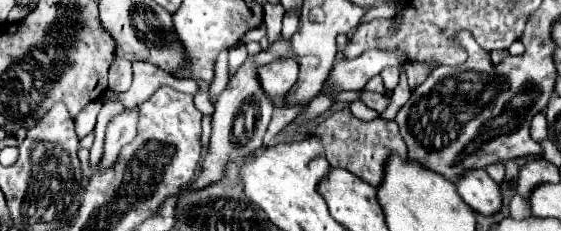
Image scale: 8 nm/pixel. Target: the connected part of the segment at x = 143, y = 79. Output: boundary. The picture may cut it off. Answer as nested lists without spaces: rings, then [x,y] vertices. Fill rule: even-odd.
[[[135,62],[133,64],[133,84],[127,92],[122,94],[113,94],[110,89],[107,89],[104,95],[100,98],[103,101],[104,97],[115,98],[131,108],[135,104],[141,104],[145,102],[151,94],[157,92],[159,86],[171,86],[173,90],[181,90],[181,92],[187,92],[187,94],[195,94],[197,92],[197,84],[193,80],[179,80],[175,76],[171,76],[169,72],[153,66],[153,64],[145,64],[145,62]]]

